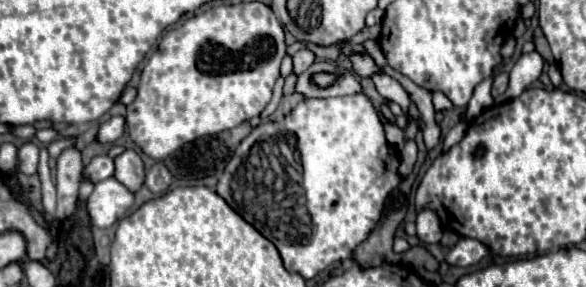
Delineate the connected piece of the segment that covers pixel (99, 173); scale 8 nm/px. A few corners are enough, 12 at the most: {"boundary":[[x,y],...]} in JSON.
{"boundary":[[108,155],[94,157],[82,177],[98,183],[114,175],[114,161]]}

